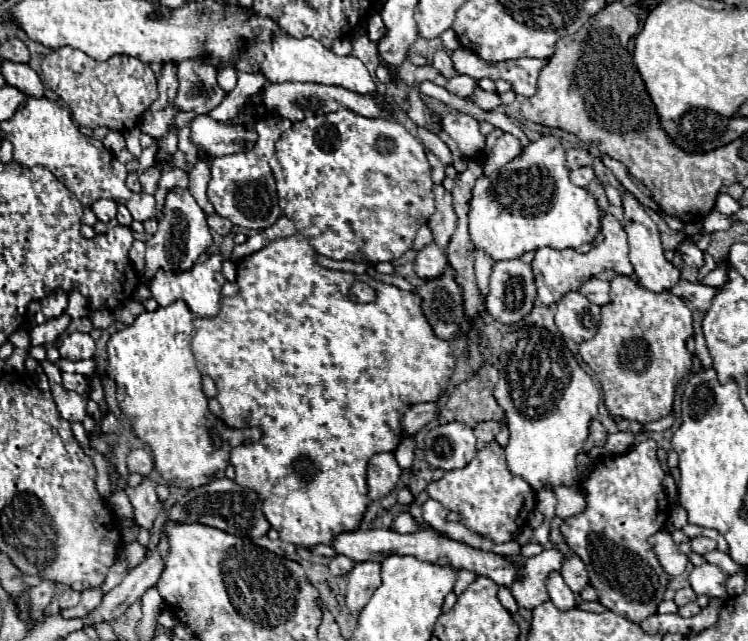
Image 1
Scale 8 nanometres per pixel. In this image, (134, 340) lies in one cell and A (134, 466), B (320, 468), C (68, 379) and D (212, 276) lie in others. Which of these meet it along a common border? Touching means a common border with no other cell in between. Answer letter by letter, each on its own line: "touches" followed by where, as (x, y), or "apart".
A: touches (152, 457)
B: touches (192, 349)
C: apart
D: touches (185, 304)

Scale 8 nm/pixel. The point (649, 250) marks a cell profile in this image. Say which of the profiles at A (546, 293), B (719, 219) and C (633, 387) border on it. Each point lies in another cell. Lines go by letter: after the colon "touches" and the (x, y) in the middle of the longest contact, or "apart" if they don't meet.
A: touches (628, 249)
B: apart
C: touches (647, 288)

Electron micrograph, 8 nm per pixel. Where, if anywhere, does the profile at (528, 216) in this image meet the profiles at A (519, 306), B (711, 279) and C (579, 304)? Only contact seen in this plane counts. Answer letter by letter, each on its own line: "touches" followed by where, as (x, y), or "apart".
A: touches (507, 259)
B: apart
C: apart

